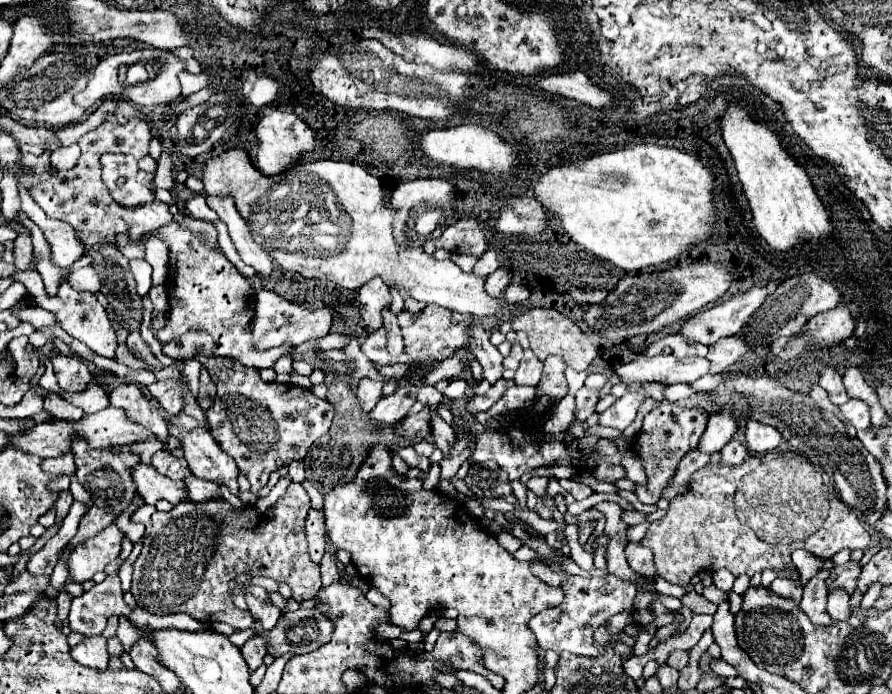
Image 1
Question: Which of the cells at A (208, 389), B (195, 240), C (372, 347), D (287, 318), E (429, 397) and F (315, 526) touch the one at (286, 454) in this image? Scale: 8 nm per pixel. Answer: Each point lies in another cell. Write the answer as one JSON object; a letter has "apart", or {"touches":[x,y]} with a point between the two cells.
{"A":{"touches":[216,387]},"B":{"touches":[212,347]},"C":"apart","D":"apart","E":"apart","F":"apart"}

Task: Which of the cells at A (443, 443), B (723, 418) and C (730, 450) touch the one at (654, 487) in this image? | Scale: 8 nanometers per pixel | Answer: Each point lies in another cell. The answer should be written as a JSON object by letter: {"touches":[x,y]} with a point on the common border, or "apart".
{"A":"apart","B":{"touches":[704,430]},"C":"apart"}

